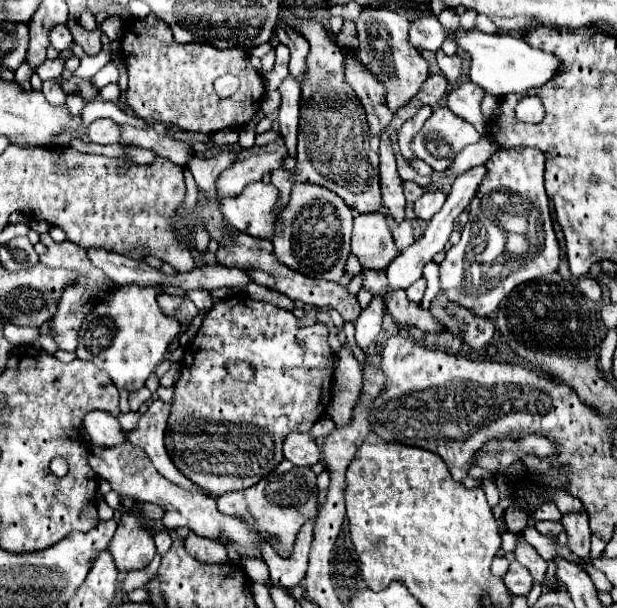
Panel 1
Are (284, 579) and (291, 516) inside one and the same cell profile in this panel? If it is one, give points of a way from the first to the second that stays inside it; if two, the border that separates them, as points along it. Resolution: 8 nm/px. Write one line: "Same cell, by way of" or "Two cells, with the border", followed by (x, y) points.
Two cells, with the border (274, 546), (277, 554), (281, 555), (281, 558), (291, 557), (299, 530), (307, 520), (316, 515)

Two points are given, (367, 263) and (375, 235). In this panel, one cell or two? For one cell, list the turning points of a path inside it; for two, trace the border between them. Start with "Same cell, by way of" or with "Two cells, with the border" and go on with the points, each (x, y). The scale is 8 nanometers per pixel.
Same cell, by way of (368, 249)

